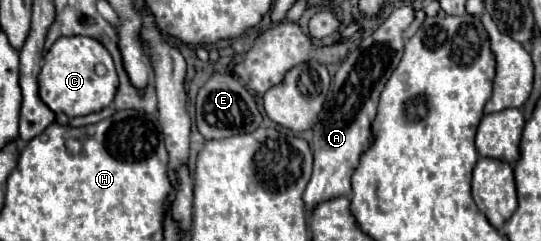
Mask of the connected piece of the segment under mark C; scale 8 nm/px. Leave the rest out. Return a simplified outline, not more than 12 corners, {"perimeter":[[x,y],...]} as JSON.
{"perimeter":[[88,36],[58,38],[38,76],[52,112],[110,106],[118,76]]}

